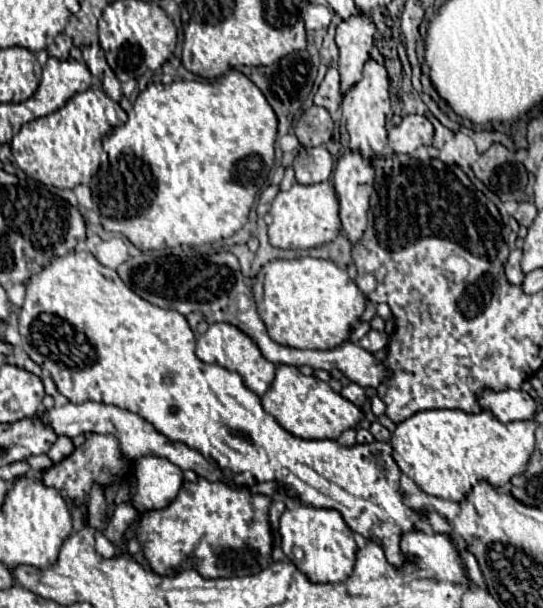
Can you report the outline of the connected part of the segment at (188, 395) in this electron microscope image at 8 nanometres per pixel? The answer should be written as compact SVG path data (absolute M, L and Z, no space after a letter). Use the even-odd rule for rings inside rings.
M81 250L69 252L67 256L53 256L49 266L41 268L25 282L25 288L25 302L19 308L23 350L51 374L57 390L69 402L83 404L93 400L129 410L147 420L171 442L183 442L201 452L209 464L215 464L215 468L223 470L223 474L237 484L267 480L279 480L279 484L285 482L289 496L295 496L313 508L337 510L353 532L359 532L367 540L381 542L391 564L403 564L405 556L399 550L399 538L415 528L415 522L421 520L421 512L403 504L405 496L399 490L401 470L393 460L393 448L389 442L341 448L335 440L303 440L289 434L263 410L259 396L243 384L237 372L217 364L203 364L195 356L195 336L185 316L139 298L123 284L115 270L103 266L91 252ZM235 430L249 434L249 440L233 436Z

